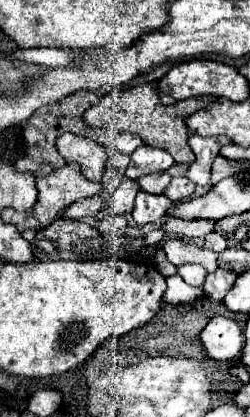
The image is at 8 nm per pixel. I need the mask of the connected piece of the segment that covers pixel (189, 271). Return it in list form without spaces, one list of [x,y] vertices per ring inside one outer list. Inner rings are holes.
[[[185,264],[177,268],[177,274],[191,286],[203,286],[207,272],[199,264]]]

